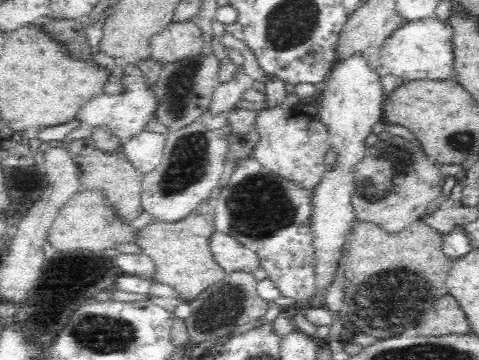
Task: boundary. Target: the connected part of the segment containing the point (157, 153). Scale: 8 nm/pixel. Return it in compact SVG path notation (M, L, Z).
M143 130L123 142L122 151L133 170L145 176L162 163L164 141L164 134Z

